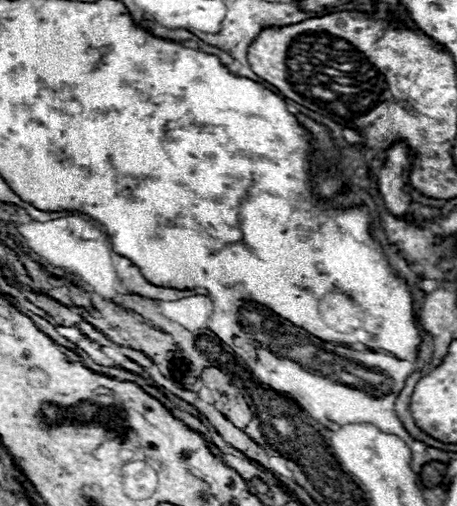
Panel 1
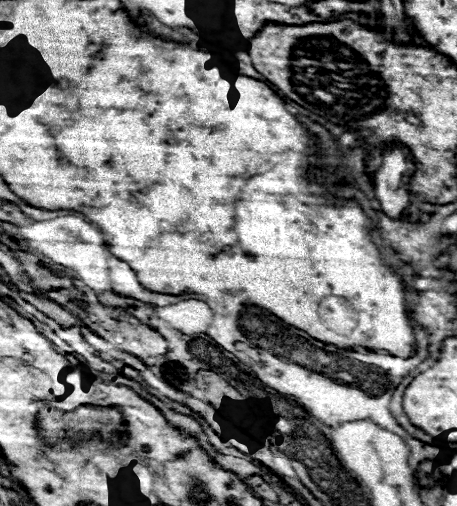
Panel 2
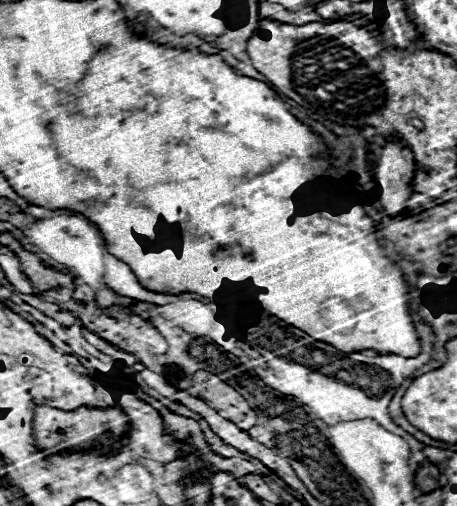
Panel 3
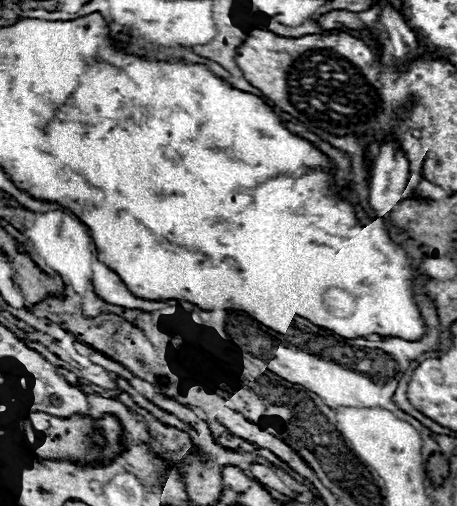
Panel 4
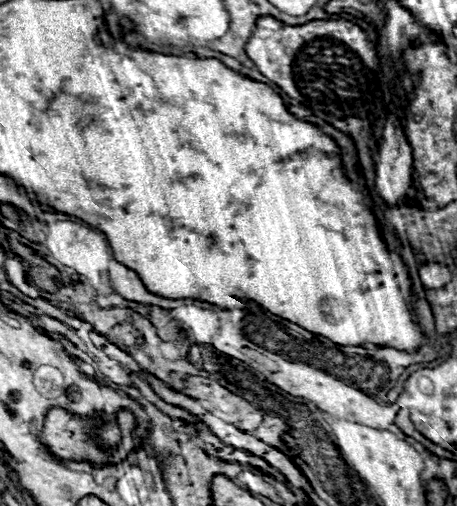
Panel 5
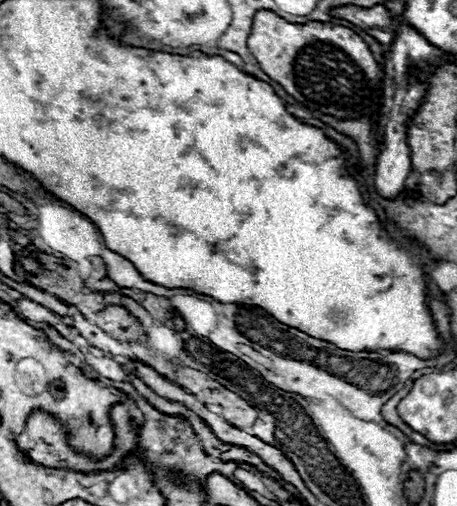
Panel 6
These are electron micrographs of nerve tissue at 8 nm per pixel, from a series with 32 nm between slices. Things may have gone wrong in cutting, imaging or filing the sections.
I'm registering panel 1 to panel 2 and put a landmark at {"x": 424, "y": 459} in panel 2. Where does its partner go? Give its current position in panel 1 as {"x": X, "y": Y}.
{"x": 427, "y": 463}

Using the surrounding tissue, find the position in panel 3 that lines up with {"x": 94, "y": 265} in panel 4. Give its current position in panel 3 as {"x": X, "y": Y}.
{"x": 103, "y": 258}

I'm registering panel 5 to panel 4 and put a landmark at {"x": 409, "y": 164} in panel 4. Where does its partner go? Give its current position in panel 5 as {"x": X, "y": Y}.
{"x": 412, "y": 151}

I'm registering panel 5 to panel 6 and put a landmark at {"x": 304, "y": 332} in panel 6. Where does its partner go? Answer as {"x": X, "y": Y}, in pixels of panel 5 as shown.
{"x": 297, "y": 324}

